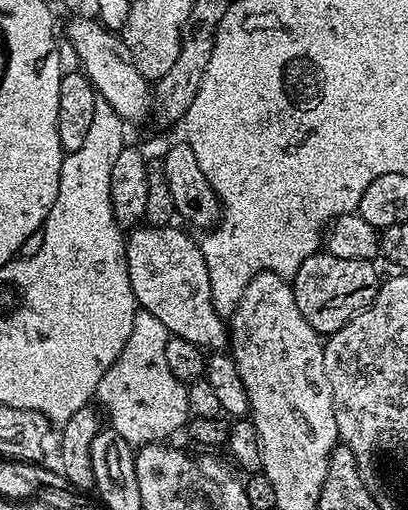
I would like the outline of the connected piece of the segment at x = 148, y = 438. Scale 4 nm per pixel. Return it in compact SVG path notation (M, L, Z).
M142 311L136 312L133 319L133 331L129 331L129 339L121 355L117 355L109 371L105 371L95 392L97 401L103 404L102 412L105 417L105 412L107 412L107 417L111 420L108 421L110 428L115 429L117 435L121 435L121 439L125 439L125 443L129 443L132 447L166 442L171 439L167 437L173 436L178 429L180 432L189 420L187 385L179 381L177 375L173 375L173 371L169 371L169 363L165 359L165 343L168 336L165 323L161 323L157 315L149 315Z

